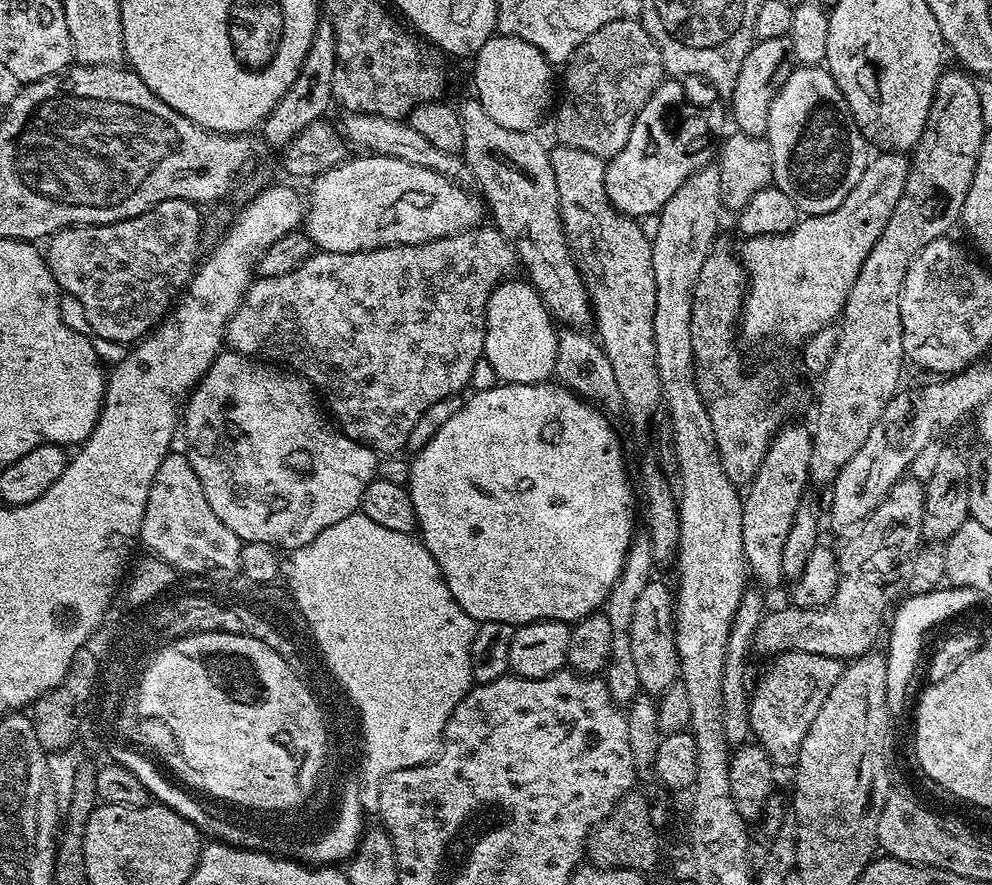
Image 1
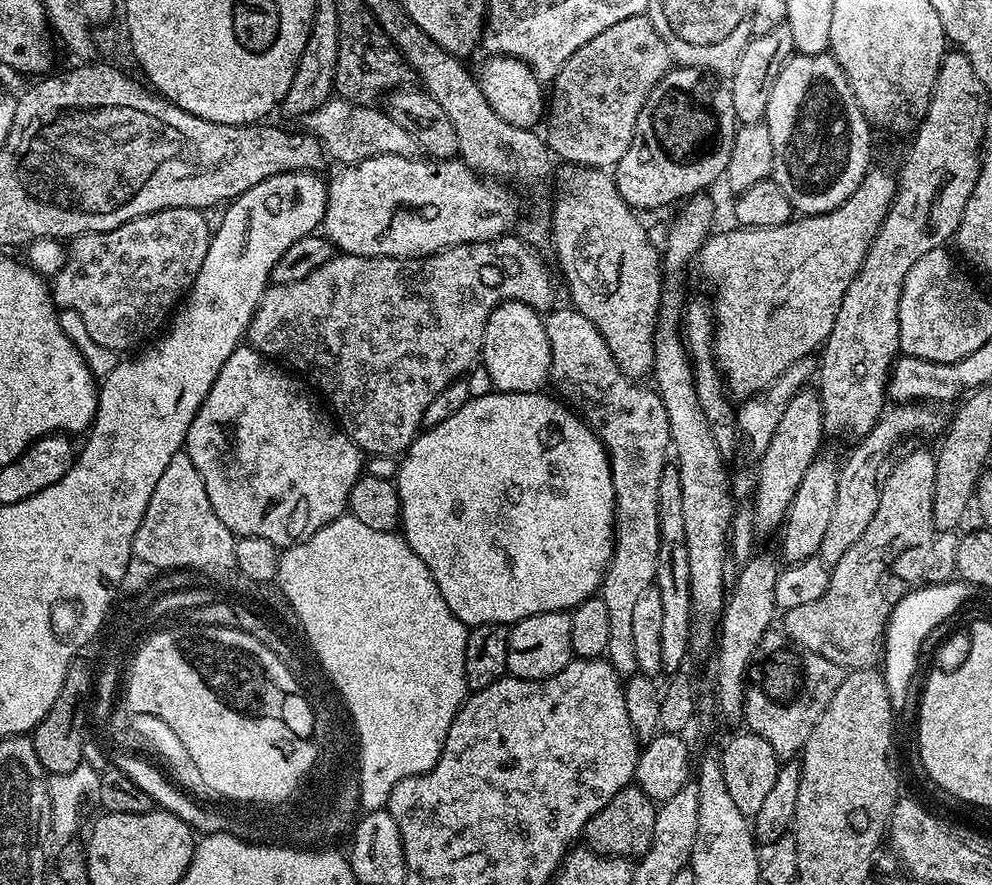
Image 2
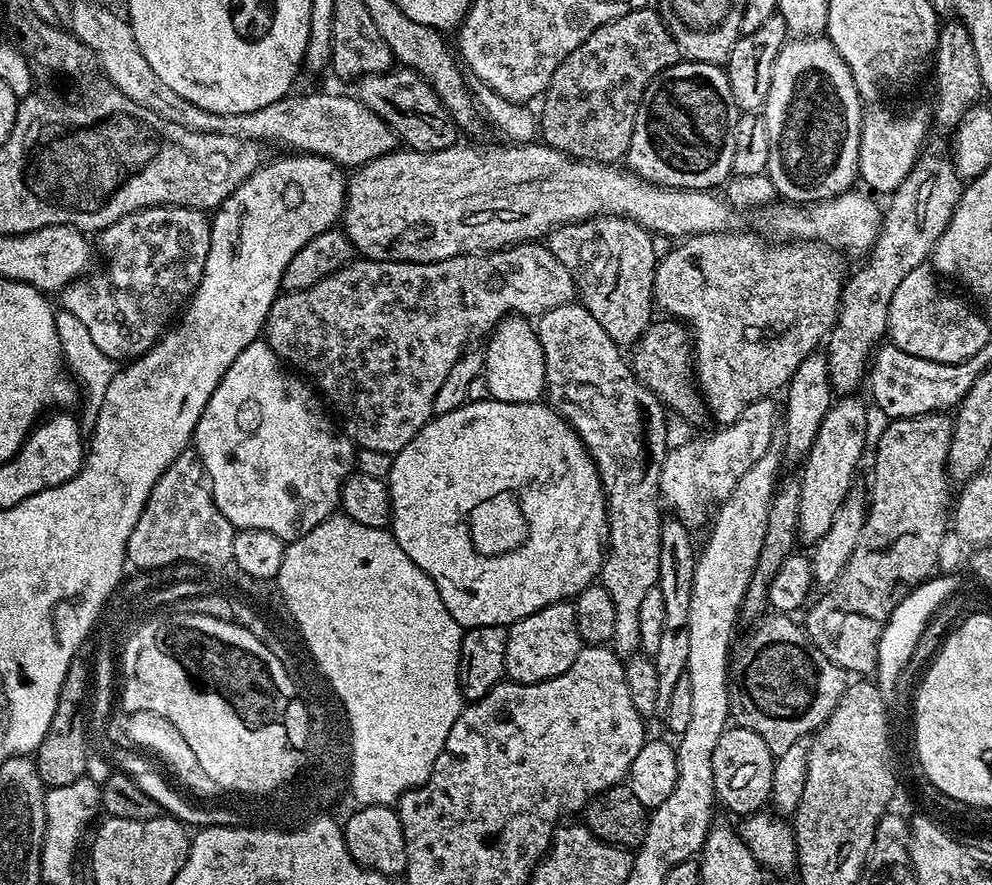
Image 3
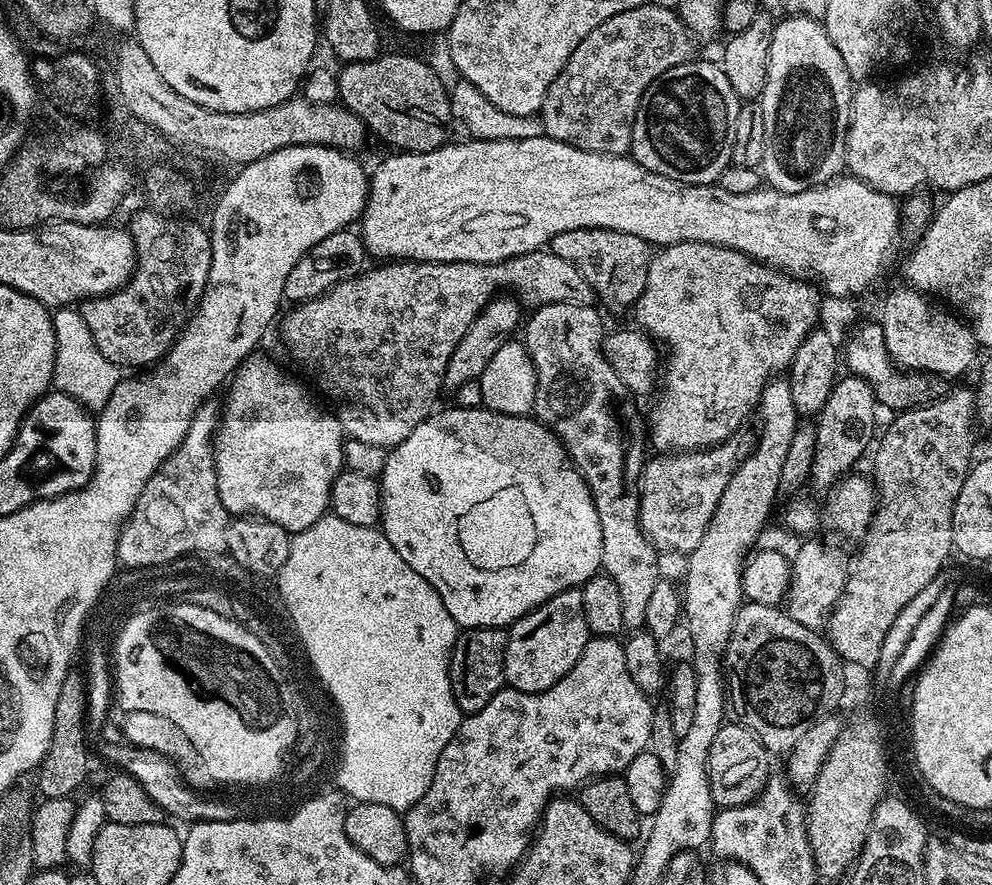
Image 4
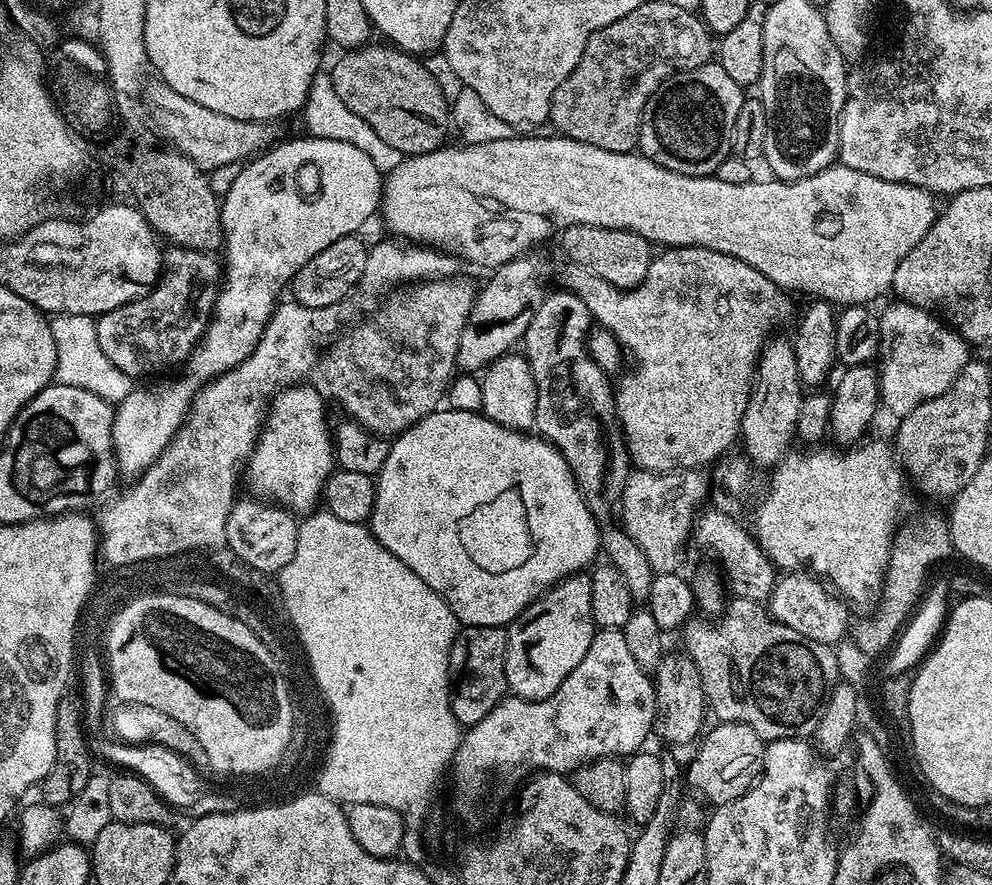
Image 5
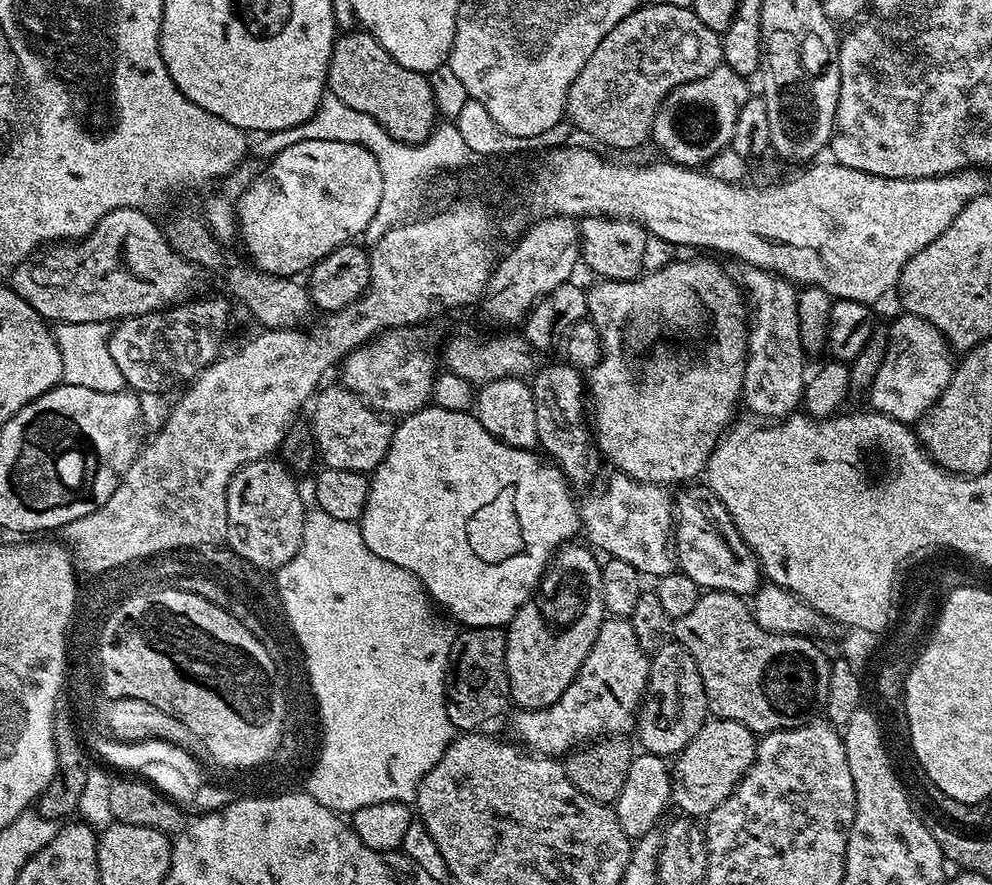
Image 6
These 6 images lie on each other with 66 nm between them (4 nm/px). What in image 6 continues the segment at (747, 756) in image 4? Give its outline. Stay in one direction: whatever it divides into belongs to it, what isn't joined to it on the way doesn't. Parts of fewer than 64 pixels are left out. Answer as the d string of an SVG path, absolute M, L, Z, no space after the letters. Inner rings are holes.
M710 718L690 738L690 742L674 760L671 803L680 807L683 815L706 818L738 785L756 760L757 733L751 732L742 722Z

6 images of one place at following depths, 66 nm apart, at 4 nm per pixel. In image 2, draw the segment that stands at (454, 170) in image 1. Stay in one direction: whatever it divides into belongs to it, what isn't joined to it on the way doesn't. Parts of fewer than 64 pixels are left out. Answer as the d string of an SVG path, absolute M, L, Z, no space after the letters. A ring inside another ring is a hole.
M334 96L312 112L305 113L302 123L311 135L318 137L325 153L341 164L353 164L378 156L413 158L418 152L410 130L406 130L406 126L398 126L398 122L394 122L385 109L378 110L372 104L355 104Z

